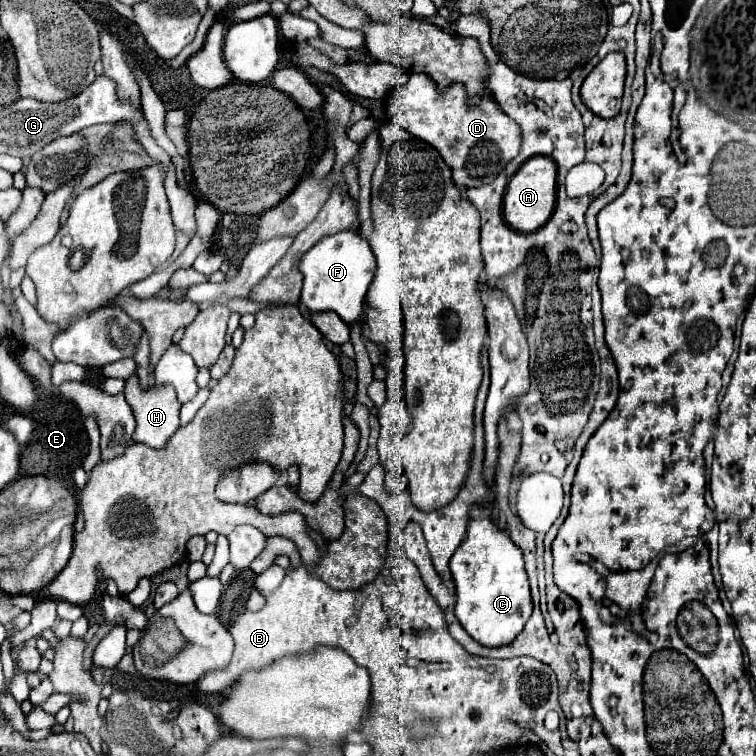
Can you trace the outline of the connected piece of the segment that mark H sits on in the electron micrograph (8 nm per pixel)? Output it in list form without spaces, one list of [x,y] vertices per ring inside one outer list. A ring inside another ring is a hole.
[[[130,377],[126,381],[126,401],[130,403],[132,409],[136,409],[136,431],[132,435],[134,443],[144,443],[148,447],[162,447],[172,435],[174,431],[180,427],[180,403],[172,391],[172,387],[154,387],[154,389],[140,389],[138,385],[138,377]]]

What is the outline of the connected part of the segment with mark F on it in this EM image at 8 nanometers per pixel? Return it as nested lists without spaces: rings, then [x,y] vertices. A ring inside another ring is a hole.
[[[348,229],[330,237],[322,237],[302,255],[298,263],[298,271],[302,273],[300,301],[310,313],[334,311],[342,321],[354,323],[364,313],[364,295],[374,277],[374,269],[376,263],[370,245],[358,231]]]

